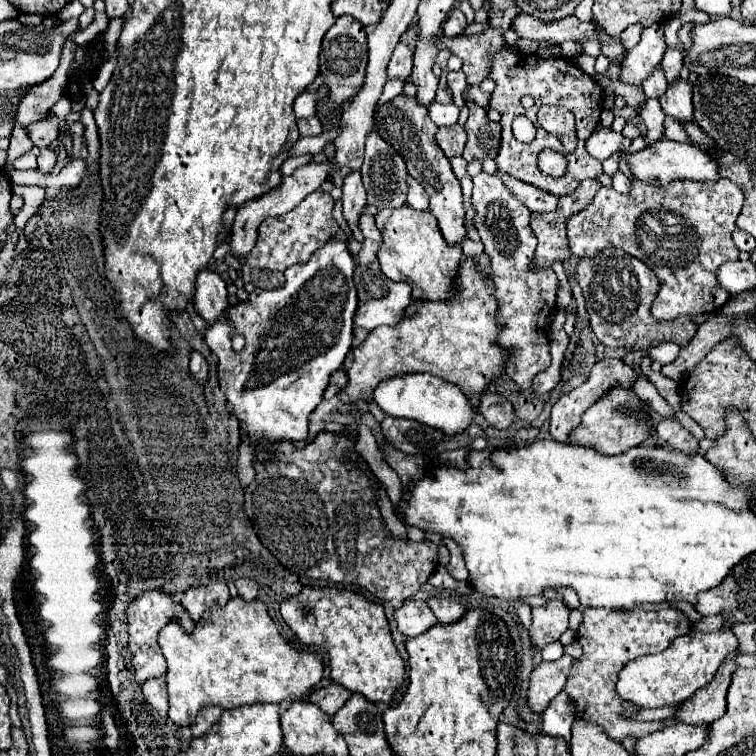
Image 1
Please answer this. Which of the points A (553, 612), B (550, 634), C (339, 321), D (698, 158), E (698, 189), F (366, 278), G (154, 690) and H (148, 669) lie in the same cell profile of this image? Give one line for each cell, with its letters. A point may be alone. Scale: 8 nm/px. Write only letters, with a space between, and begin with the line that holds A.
A B
C
D
E
F
G
H

